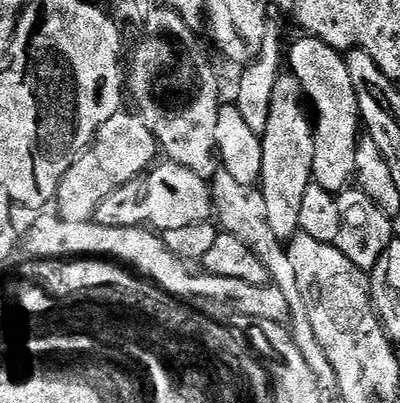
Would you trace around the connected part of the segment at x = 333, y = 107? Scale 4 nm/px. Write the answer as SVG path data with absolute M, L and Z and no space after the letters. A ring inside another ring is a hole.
M307 34L298 38L300 39L293 44L290 50L290 68L316 112L313 127L315 142L314 158L312 159L313 183L322 186L328 192L338 194L349 185L347 184L348 178L350 182L350 179L355 175L355 150L361 125L356 94L352 82L348 78L345 57L337 49Z

